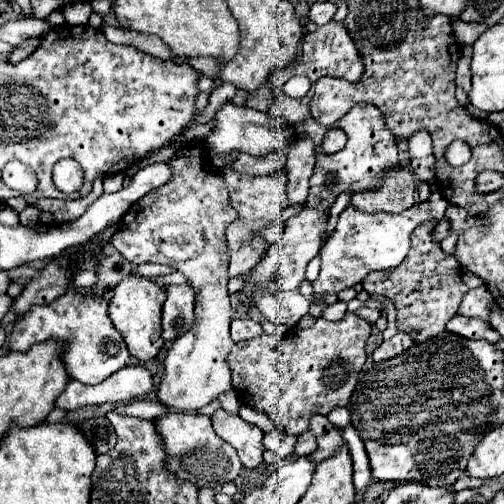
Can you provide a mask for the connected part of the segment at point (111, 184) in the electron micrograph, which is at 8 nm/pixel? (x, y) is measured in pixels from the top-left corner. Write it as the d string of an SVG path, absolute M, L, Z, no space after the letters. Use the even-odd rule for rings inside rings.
M118 173L107 175L103 180L103 188L105 192L117 192L123 188L124 174Z

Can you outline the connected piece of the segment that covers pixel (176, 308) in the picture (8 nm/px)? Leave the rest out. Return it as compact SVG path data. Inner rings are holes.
M168 286L162 306L162 338L174 342L194 324L194 290L192 286Z

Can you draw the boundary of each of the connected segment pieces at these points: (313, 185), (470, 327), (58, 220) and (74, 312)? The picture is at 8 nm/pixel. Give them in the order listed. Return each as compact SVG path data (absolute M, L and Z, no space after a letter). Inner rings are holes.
M354 106L350 108L350 112L343 116L338 122L334 124L334 128L341 128L348 136L348 142L344 150L340 150L340 154L344 154L344 164L340 164L340 154L316 154L318 160L318 168L326 168L326 170L314 170L312 178L310 178L310 194L308 194L308 202L306 204L318 204L318 200L326 200L326 208L330 208L336 200L336 196L344 190L364 190L364 188L372 188L378 184L382 170L396 166L398 164L398 150L396 150L396 140L394 136L386 130L382 112L376 106ZM344 168L344 170L340 170ZM334 174L338 178L338 188L334 188L334 192L326 192L328 186L324 186L326 176Z
M460 314L450 318L450 322L446 324L446 330L454 332L454 334L460 334L464 338L486 338L486 340L492 340L492 344L496 344L500 340L498 332L492 330L486 322L466 318L466 316L460 316Z
M98 176L92 192L84 198L78 200L38 200L34 206L38 206L42 210L40 222L48 224L48 226L56 226L56 224L64 224L64 222L72 222L78 216L82 216L86 212L86 208L102 194L102 176Z
M70 290L46 306L32 308L30 314L16 320L10 336L10 348L26 350L30 348L30 344L42 342L46 338L56 338L66 342L64 362L68 374L70 378L80 380L82 384L98 384L106 380L110 374L114 374L116 370L128 366L130 362L130 352L124 344L124 338L114 328L108 316L108 298L104 296L86 300L80 292Z

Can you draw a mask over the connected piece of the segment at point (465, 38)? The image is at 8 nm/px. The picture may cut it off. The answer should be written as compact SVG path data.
M458 18L458 20L454 20L452 22L452 32L454 32L454 36L456 36L456 40L458 40L458 44L474 44L474 40L486 30L488 26L484 26L484 24L476 24L476 22L464 22L462 18Z

